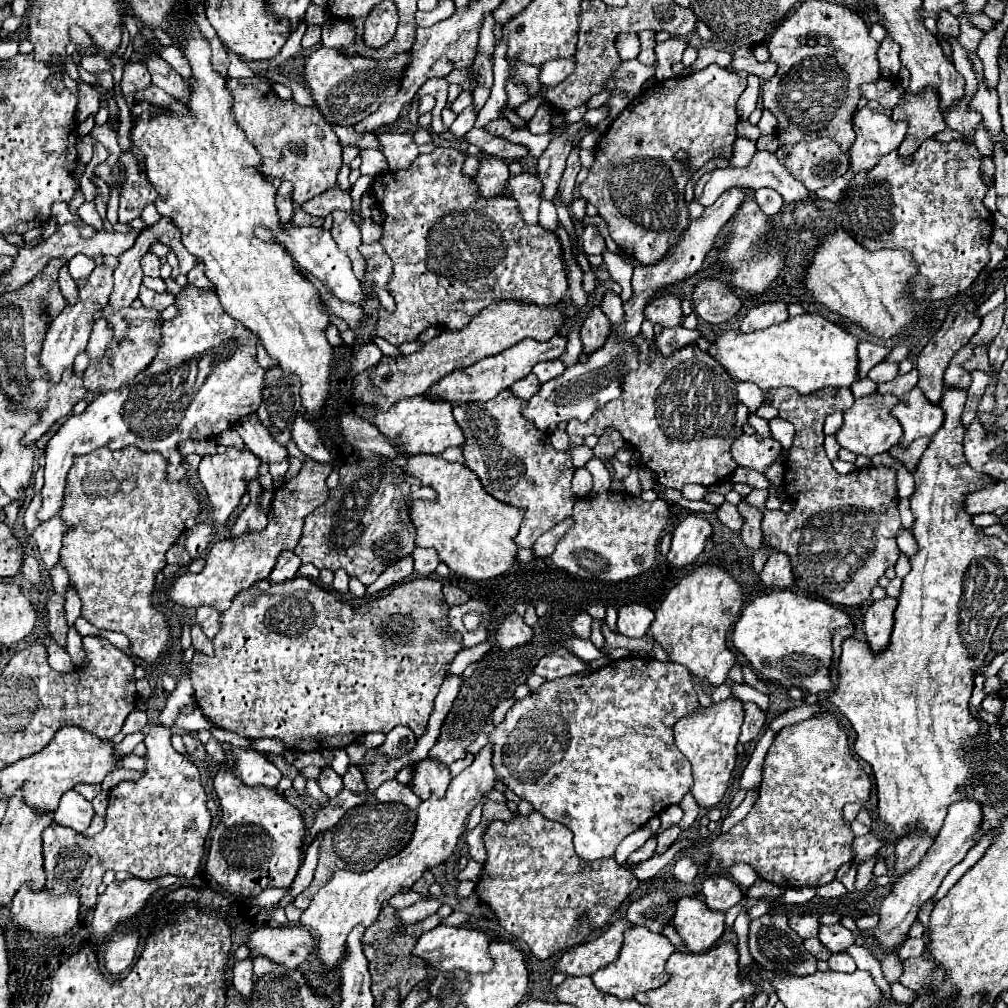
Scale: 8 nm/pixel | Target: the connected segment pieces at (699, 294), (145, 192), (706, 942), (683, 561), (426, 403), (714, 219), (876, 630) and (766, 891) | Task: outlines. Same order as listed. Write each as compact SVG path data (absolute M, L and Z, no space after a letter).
M711 279L693 291L693 307L703 321L715 325L729 321L741 309L741 301L727 283Z
M131 143L129 151L123 151L119 157L121 177L125 177L121 185L121 199L119 199L119 221L131 223L133 219L141 217L145 205L155 203L157 191L149 183L145 169L139 169L143 165L143 153Z
M683 897L677 901L675 915L671 919L685 947L693 953L711 949L725 929L725 915L711 911L697 897Z
M687 515L673 531L671 549L667 553L667 563L677 569L691 565L697 559L697 555L703 551L705 539L709 535L711 535L709 521L697 515Z
M419 395L419 397L405 399L401 403L395 403L389 411L377 411L375 425L381 429L381 433L385 433L387 437L401 443L403 449L411 455L413 453L437 455L451 445L457 445L457 447L463 445L463 431L459 429L457 421L453 419L449 401L431 399L429 395Z
M733 187L733 189L727 189L711 207L705 209L705 213L691 221L687 233L683 235L683 241L679 241L673 249L673 253L669 255L667 261L661 261L653 267L637 267L633 271L633 295L627 303L623 303L623 309L625 309L625 323L621 327L617 327L617 333L621 337L637 337L639 335L639 329L641 329L641 323L643 323L643 309L645 305L649 303L649 299L653 299L661 289L673 285L673 283L679 283L683 279L691 279L693 275L697 275L697 271L701 271L701 265L707 257L707 253L711 251L713 247L713 241L715 241L715 235L719 233L719 229L729 221L729 217L735 213L737 205L743 201L743 193Z
M885 597L881 601L875 601L865 613L863 627L867 633L867 643L873 653L883 653L891 643L895 609L897 609L897 599Z
M757 879L749 889L747 889L747 897L781 897L785 893L783 887L771 885L769 881Z

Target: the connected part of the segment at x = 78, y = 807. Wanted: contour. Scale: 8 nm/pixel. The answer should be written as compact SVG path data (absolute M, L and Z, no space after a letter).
M67 791L61 801L59 801L59 809L55 809L53 819L59 825L71 827L75 831L85 831L91 825L95 811L91 801L87 801L83 795L79 795L77 791Z

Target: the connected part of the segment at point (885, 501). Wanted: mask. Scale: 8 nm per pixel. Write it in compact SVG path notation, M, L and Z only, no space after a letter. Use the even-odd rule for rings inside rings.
M769 389L765 393L765 399L771 403L771 407L779 409L779 417L793 423L795 427L793 449L789 449L789 457L785 463L785 481L783 481L783 491L787 493L787 497L795 501L795 511L782 513L781 510L766 510L762 504L762 490L758 489L753 489L744 500L747 504L757 507L763 514L761 529L765 543L771 549L783 551L791 557L795 583L801 591L817 595L835 605L855 607L871 599L871 591L877 585L877 579L885 573L889 565L895 565L899 557L895 535L901 529L901 519L897 513L899 495L895 485L895 473L885 467L869 465L859 471L853 471L851 477L845 477L833 469L829 457L825 455L825 447L823 447L825 417L835 411L845 411L853 407L855 397L851 389L823 389L821 393L811 393L809 397L801 397L795 389Z

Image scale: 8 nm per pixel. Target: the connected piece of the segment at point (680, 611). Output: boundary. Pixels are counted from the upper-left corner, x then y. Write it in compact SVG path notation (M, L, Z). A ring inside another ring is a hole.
M705 563L679 579L679 583L667 593L649 631L669 653L671 661L685 665L693 675L697 675L709 693L709 685L721 685L735 663L735 653L727 647L727 633L737 621L741 605L743 591L733 575L717 563Z

